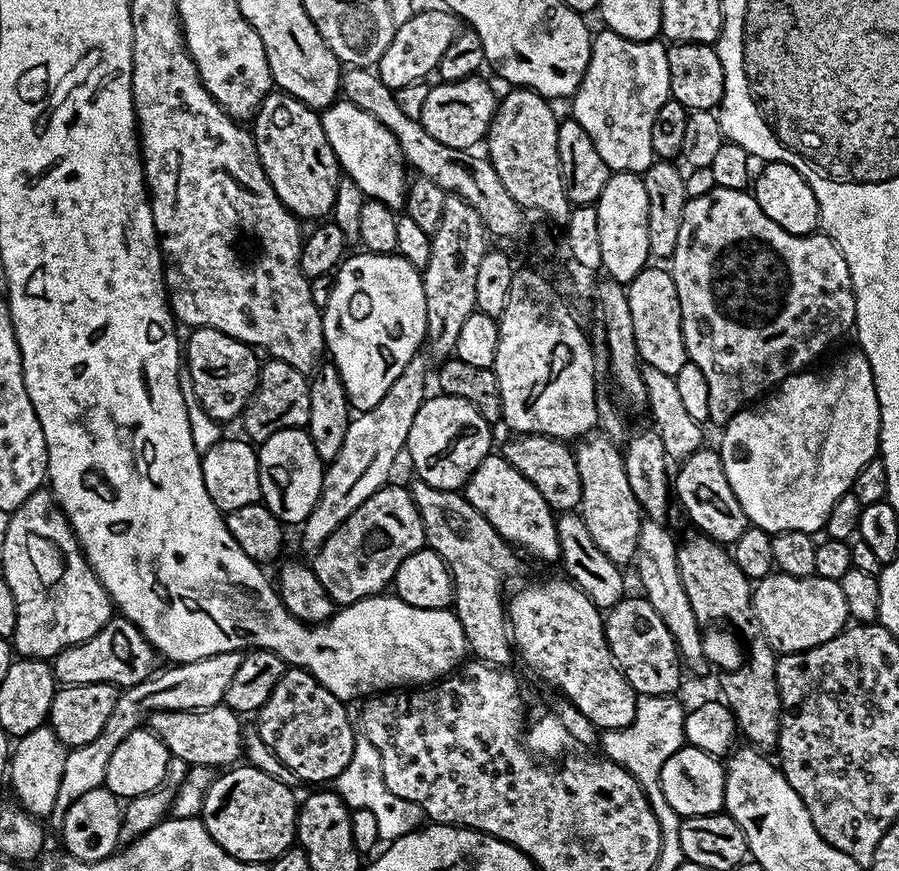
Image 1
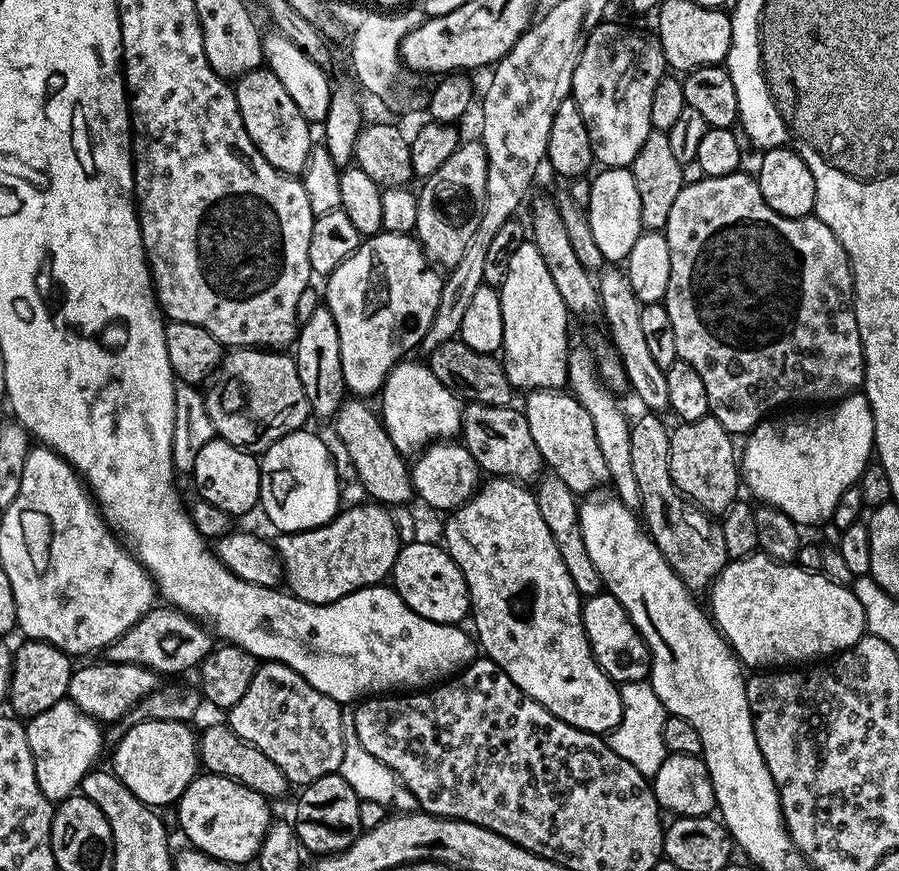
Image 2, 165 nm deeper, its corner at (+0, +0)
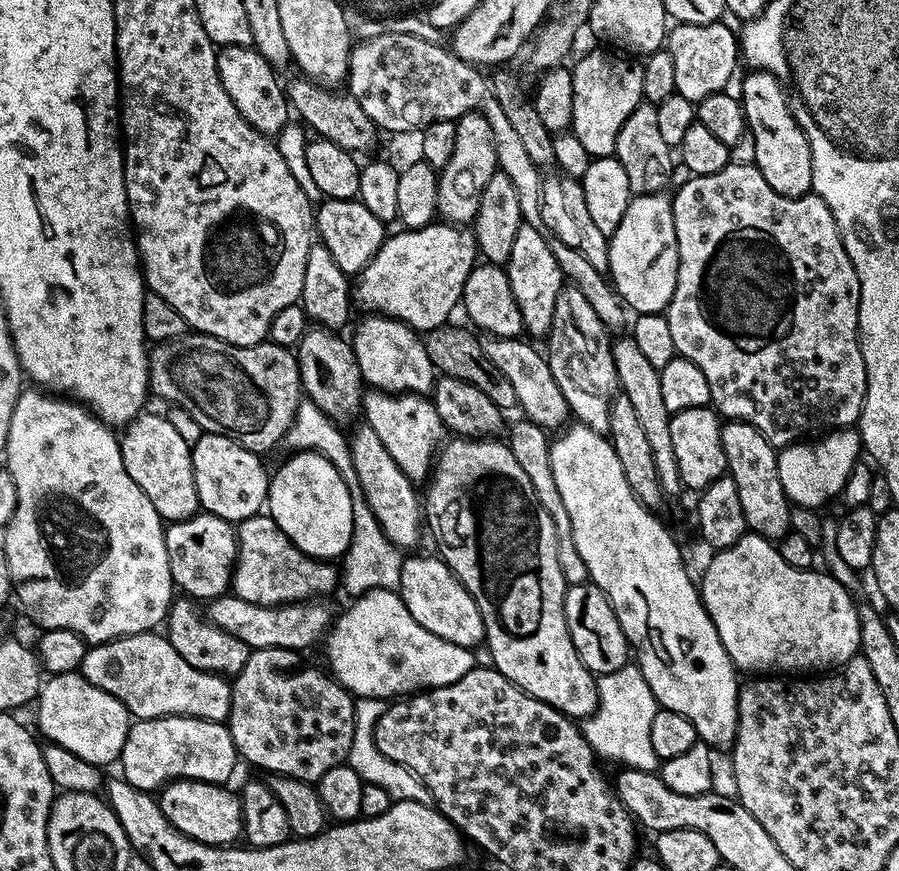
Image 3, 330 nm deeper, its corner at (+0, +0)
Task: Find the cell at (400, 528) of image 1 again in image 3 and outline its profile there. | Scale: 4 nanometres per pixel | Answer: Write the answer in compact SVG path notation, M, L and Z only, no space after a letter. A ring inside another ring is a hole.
M257 514L239 521L236 528L236 567L232 569L230 588L238 598L254 602L258 606L274 608L278 604L312 602L338 588L338 568L335 563L308 556L282 532L271 516Z

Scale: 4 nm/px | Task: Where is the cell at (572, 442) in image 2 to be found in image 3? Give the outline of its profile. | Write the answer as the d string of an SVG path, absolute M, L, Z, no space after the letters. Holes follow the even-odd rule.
M487 334L480 336L482 354L486 354L486 358L490 358L490 362L494 362L494 366L498 366L498 370L502 370L502 374L506 374L510 386L514 386L519 411L524 411L521 413L540 428L545 430L563 429L570 420L566 398L562 394L558 382L554 382L554 374L550 374L547 355L541 349L539 352L534 345L527 344L527 342L532 343L524 338L502 338Z

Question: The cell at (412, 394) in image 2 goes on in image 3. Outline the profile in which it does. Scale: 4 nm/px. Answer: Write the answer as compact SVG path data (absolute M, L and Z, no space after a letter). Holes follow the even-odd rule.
M368 314L365 317L356 328L356 340L351 341L354 354L358 358L360 379L365 385L389 394L431 393L438 373L430 362L430 354L426 354L426 346L416 329L390 316Z

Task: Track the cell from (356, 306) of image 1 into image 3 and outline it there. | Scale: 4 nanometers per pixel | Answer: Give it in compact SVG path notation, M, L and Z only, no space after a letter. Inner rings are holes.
M433 222L424 228L400 230L397 236L389 235L383 246L374 254L372 261L359 273L354 296L368 307L367 311L381 316L390 316L416 329L417 333L426 334L431 328L440 328L449 323L452 311L457 311L464 298L466 278L478 263L476 237L467 227Z

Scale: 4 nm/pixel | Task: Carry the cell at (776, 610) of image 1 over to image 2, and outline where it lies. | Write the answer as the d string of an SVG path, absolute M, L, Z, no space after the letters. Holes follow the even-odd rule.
M763 554L747 556L741 560L729 560L728 565L716 577L710 589L710 595L712 595L712 608L710 607L711 619L714 621L720 635L727 640L728 647L736 653L736 658L740 661L741 665L748 667L749 664L752 670L780 670L785 666L800 666L805 662L815 661L817 658L833 656L852 646L867 631L865 626L865 608L861 604L860 597L853 589L842 586L822 572L808 572L805 568L799 567L795 563L782 564L780 561L772 560Z

